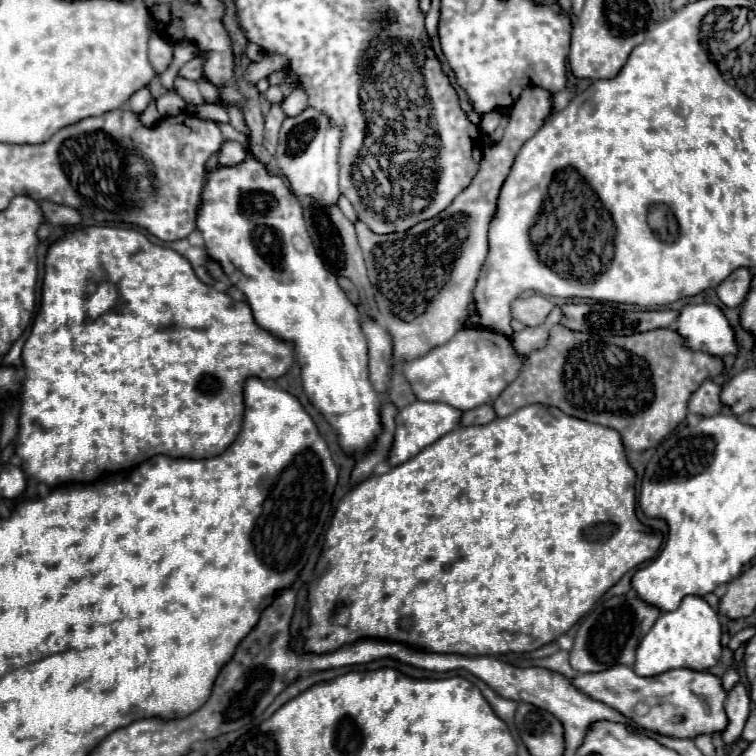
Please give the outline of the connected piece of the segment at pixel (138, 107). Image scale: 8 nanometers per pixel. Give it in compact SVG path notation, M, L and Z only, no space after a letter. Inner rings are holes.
M140 89L140 91L136 91L136 93L130 97L128 109L130 109L132 113L142 113L142 111L148 107L150 101L152 101L152 97L150 97L148 89Z

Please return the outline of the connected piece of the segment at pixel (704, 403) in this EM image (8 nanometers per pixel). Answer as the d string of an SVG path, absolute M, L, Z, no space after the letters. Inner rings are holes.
M704 381L704 383L690 395L690 399L688 399L688 411L694 413L694 415L702 415L702 417L720 413L718 393L720 393L720 385L712 383L712 381Z

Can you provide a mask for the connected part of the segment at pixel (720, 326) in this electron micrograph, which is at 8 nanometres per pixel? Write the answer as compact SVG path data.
M710 303L686 305L676 319L676 333L682 337L684 345L694 351L728 355L738 349L728 319L716 305Z

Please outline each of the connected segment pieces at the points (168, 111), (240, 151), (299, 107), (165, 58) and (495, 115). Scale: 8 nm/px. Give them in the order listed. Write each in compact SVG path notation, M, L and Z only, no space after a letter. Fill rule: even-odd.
M164 93L156 99L156 109L162 117L176 117L186 107L186 101L178 93Z
M224 141L220 147L218 163L220 165L234 165L234 163L240 163L244 157L246 157L244 147L240 147L238 143L232 143L232 141Z
M298 85L292 93L290 93L290 97L282 103L282 107L284 107L284 113L286 115L298 115L298 113L302 113L304 109L306 109L306 105L308 105L308 97L306 97L306 89L302 89L302 85Z
M152 37L150 39L148 57L150 57L150 65L156 71L156 75L162 75L164 69L170 65L170 61L172 61L172 49L174 47L168 41L164 41L162 37Z
M492 111L492 113L488 113L488 115L482 117L482 127L484 127L484 131L488 135L492 135L498 125L500 125L500 113L498 111Z

